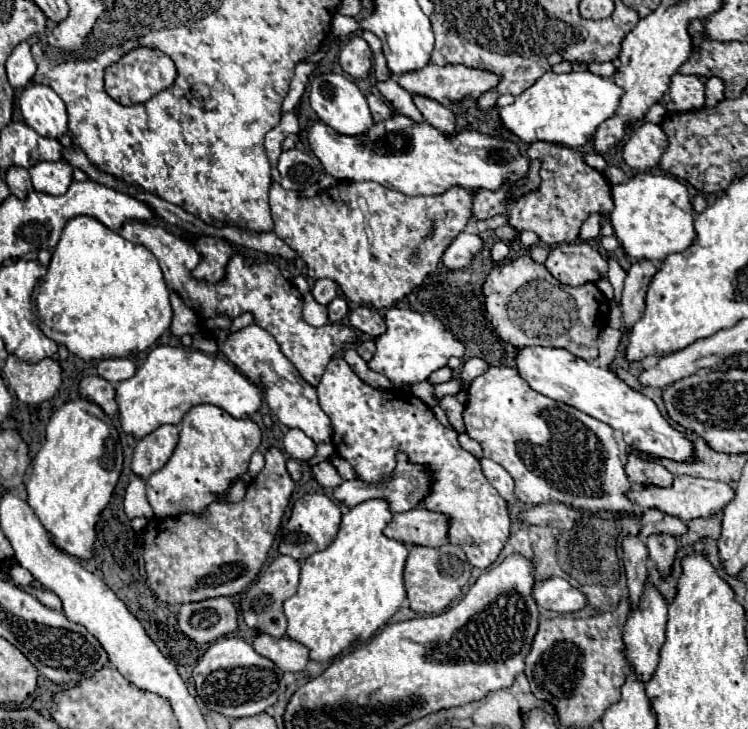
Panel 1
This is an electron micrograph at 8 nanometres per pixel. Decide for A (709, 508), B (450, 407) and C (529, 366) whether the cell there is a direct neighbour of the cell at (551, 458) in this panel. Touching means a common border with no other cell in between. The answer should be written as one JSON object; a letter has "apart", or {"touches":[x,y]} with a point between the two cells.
{"A":{"touches":[631,499]},"B":{"touches":[463,419]},"C":{"touches":[558,400]}}

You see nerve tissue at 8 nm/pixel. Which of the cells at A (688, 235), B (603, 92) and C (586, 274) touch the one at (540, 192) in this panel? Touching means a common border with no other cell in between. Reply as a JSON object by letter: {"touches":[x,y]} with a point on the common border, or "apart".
{"A":{"touches":[612,200]},"B":{"touches":[554,143]},"C":{"touches":[564,242]}}

